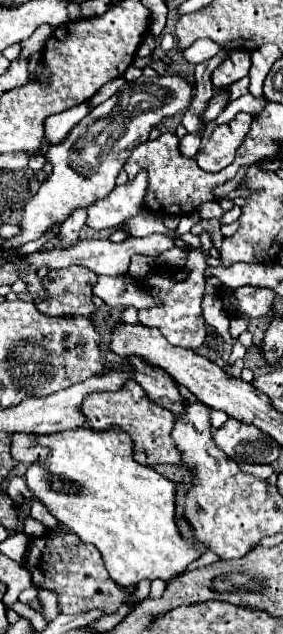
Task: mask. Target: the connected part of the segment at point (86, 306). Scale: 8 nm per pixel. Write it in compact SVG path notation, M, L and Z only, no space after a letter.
M68 266L64 270L50 270L44 278L48 290L46 300L34 300L36 308L46 316L70 316L80 314L92 318L96 306L92 302L92 288L98 276L84 266Z

